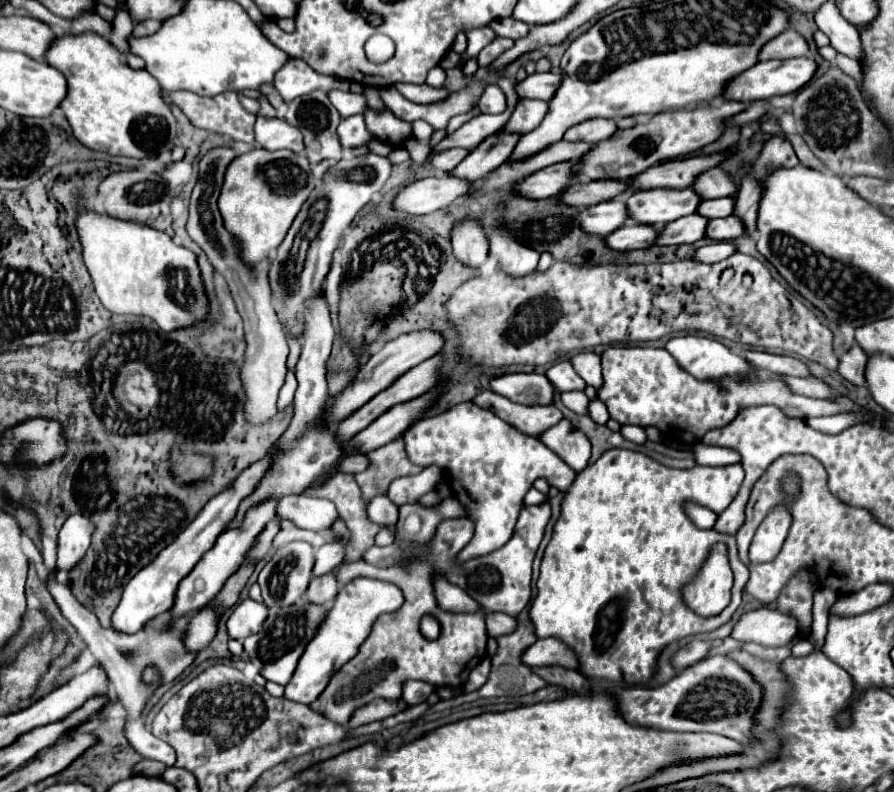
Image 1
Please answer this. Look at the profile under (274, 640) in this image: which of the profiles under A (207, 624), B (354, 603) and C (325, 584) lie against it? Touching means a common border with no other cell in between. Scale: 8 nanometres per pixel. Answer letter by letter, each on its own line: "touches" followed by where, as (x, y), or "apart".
A: apart
B: touches (305, 646)
C: touches (312, 603)

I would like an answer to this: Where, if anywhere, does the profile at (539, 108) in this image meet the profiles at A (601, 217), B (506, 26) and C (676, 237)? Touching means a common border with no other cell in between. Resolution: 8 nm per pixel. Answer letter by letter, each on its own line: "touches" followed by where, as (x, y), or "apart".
A: apart
B: apart
C: apart

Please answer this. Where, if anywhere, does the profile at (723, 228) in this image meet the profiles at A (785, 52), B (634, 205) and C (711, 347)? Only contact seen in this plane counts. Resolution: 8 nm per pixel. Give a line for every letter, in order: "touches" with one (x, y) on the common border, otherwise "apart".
A: apart
B: apart
C: apart

